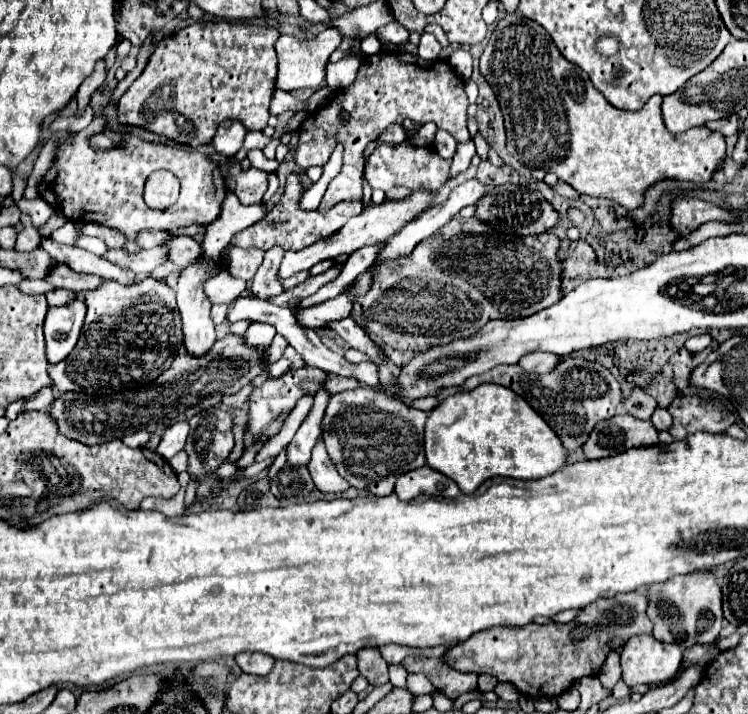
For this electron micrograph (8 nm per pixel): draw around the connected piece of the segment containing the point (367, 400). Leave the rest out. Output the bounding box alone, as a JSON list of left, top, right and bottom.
[322,386,426,496]

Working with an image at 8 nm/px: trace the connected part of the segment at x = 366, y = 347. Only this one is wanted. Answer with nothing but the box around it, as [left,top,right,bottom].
[330,316,382,368]

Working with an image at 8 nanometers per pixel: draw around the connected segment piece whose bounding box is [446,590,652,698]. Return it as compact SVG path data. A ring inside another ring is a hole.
M644 590L600 598L578 612L568 624L528 624L518 628L492 628L472 634L466 642L446 652L446 660L456 670L488 674L498 682L510 682L520 694L530 698L552 698L574 686L584 676L596 676L610 654L638 634L652 634L652 620L646 614L648 598Z

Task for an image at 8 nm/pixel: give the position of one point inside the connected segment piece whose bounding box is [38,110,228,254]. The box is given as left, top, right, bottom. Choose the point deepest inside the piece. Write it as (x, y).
(106, 186)

